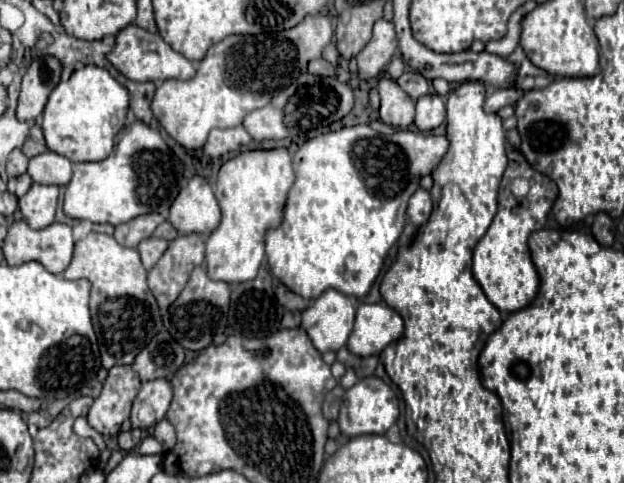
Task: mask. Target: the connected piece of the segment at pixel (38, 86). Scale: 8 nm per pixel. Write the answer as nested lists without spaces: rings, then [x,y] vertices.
[[[53,56],[35,58],[21,82],[17,120],[37,120],[47,104],[51,90],[61,80],[61,64]]]

